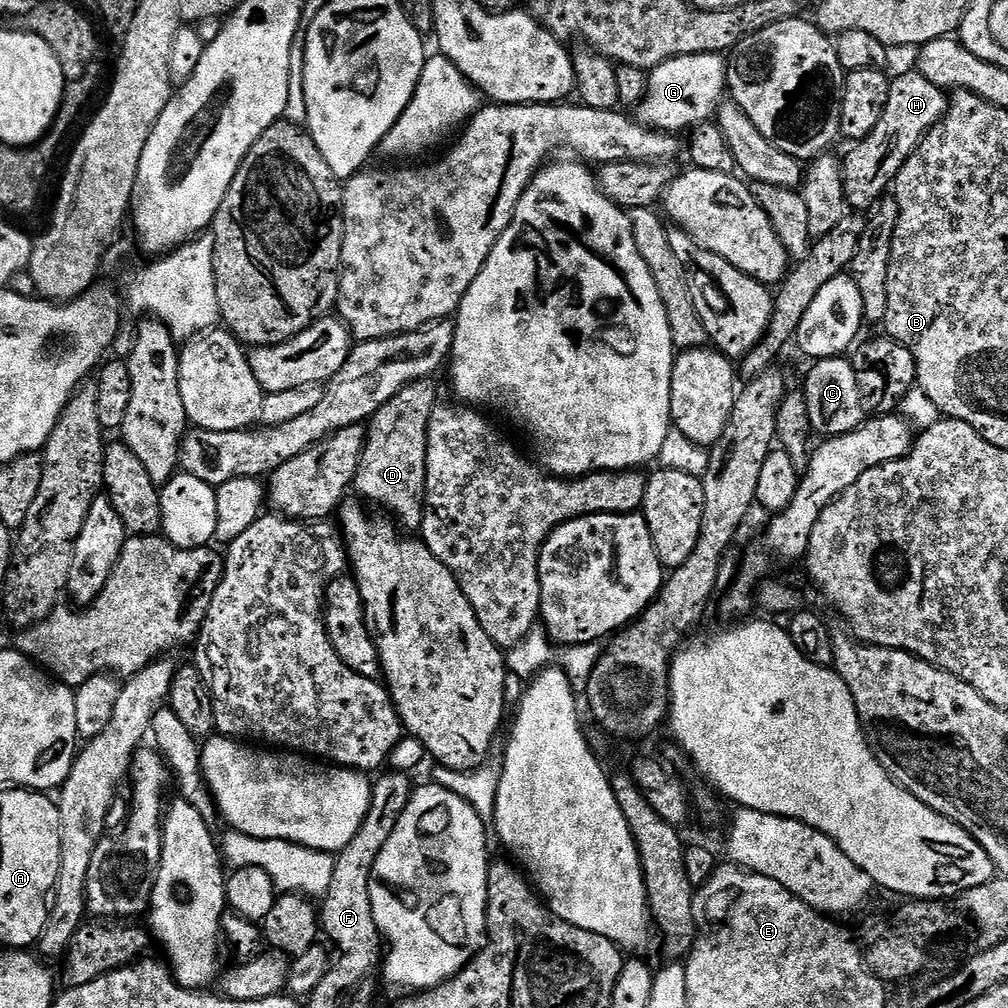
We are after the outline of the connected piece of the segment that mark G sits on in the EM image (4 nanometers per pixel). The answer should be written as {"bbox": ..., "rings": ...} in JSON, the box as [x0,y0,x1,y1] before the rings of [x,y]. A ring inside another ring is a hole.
{"bbox":[638,52,728,133],"rings":[[[719,52],[679,56],[648,72],[648,89],[638,105],[638,119],[658,132],[683,133],[697,124],[709,123],[719,113],[728,92],[728,65]]]}

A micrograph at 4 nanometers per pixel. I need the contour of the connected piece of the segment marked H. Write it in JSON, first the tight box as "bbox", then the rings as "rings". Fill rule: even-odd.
{"bbox":[843,70,949,210],"rings":[[[918,70],[904,72],[890,83],[890,94],[886,110],[878,120],[878,126],[865,140],[859,141],[856,148],[847,157],[843,157],[844,197],[852,210],[871,209],[893,187],[896,175],[902,166],[912,157],[916,147],[924,141],[924,133],[948,113],[949,97],[945,89],[930,82]]]}

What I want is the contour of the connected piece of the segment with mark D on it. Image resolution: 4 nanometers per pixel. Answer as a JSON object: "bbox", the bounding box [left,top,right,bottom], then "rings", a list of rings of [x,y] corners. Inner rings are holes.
{"bbox":[355,378,438,534],"rings":[[[432,378],[410,382],[402,390],[398,390],[398,394],[394,394],[394,398],[390,398],[390,402],[386,402],[386,406],[382,406],[373,414],[372,419],[366,424],[364,450],[360,459],[360,466],[356,471],[355,495],[369,505],[377,504],[378,507],[385,508],[389,512],[385,513],[401,529],[412,534],[420,532],[420,527],[424,521],[428,431],[430,430],[430,416],[434,414],[434,406],[438,402],[436,382]]]}

